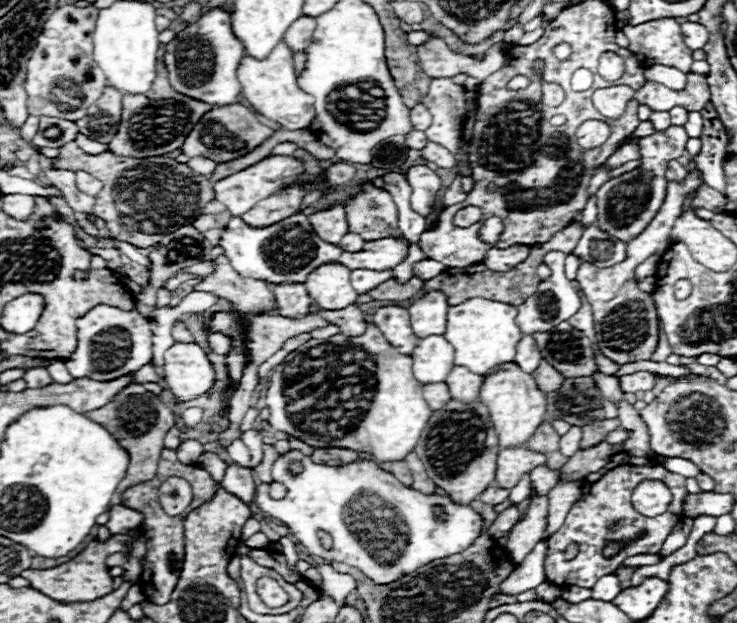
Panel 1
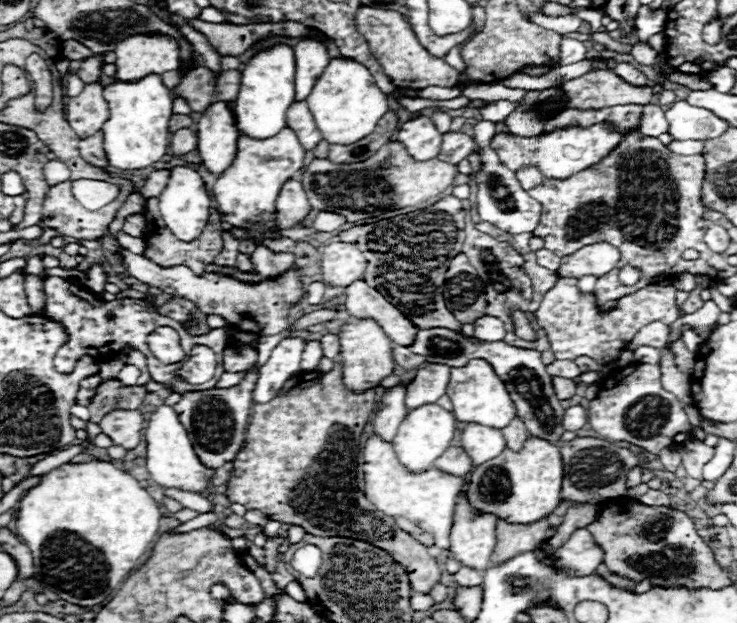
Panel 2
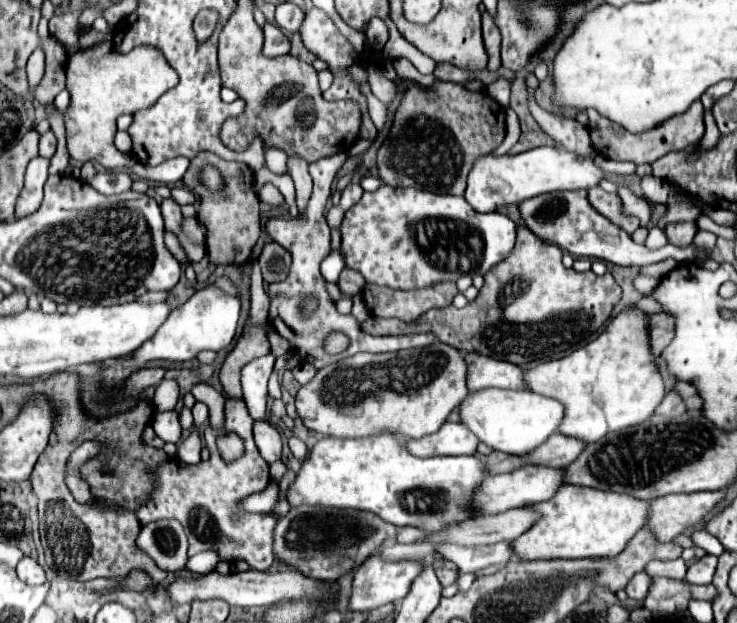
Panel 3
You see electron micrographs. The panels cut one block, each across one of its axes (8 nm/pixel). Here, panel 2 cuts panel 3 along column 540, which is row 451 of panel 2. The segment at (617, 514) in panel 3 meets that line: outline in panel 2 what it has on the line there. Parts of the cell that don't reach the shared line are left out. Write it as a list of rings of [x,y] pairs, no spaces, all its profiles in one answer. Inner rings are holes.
[[[530,436],[522,452],[510,452],[510,448],[506,448],[502,456],[474,468],[468,484],[468,498],[480,512],[492,512],[512,524],[532,524],[546,518],[560,504],[562,476],[564,470],[558,446]]]

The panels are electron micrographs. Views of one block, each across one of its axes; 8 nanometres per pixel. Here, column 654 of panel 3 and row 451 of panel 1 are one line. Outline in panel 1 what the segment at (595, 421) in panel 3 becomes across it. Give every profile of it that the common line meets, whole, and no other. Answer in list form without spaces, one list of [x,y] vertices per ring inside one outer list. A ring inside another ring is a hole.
[[[366,324],[362,336],[334,336],[334,340],[308,340],[274,368],[266,392],[270,426],[314,448],[354,448],[368,452],[376,462],[404,460],[418,444],[418,436],[430,418],[430,406],[422,398],[422,384],[412,374],[412,358],[394,350],[376,324]]]

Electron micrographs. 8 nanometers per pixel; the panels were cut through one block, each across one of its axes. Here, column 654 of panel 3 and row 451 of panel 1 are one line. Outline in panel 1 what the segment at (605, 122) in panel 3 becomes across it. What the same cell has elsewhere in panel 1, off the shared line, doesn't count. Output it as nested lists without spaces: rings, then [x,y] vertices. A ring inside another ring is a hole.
[[[130,384],[130,386],[122,388],[122,392],[118,392],[110,404],[106,404],[98,410],[86,412],[86,416],[90,420],[102,424],[118,440],[118,444],[122,448],[126,448],[130,454],[130,464],[128,464],[126,476],[122,478],[122,482],[118,484],[118,488],[112,496],[112,504],[116,506],[122,502],[122,492],[126,488],[152,480],[156,476],[156,466],[160,460],[160,450],[164,446],[164,436],[176,424],[176,418],[174,418],[174,412],[164,402],[160,402],[158,396],[148,392],[142,384]]]

